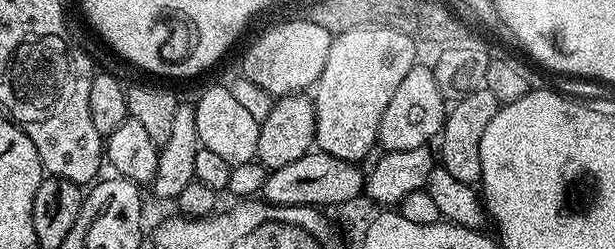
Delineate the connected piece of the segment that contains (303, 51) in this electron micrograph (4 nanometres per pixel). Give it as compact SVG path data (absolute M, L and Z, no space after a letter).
M292 17L272 29L266 29L246 49L242 57L241 72L256 87L264 87L275 97L305 92L317 84L327 63L334 35L331 30L314 22Z

